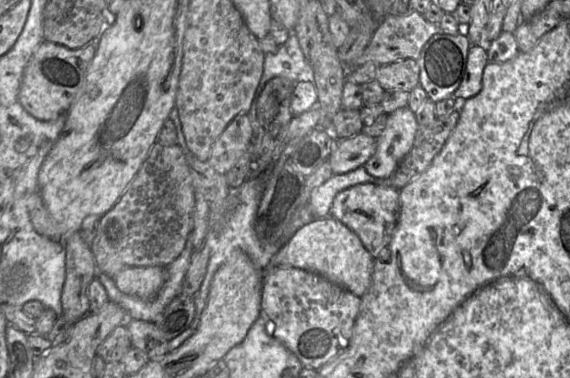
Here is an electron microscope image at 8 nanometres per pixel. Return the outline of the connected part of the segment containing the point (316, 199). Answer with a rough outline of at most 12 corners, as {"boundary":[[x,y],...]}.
{"boundary":[[363,166],[334,174],[311,193],[314,217],[330,216],[335,196],[362,183],[392,186]]}

